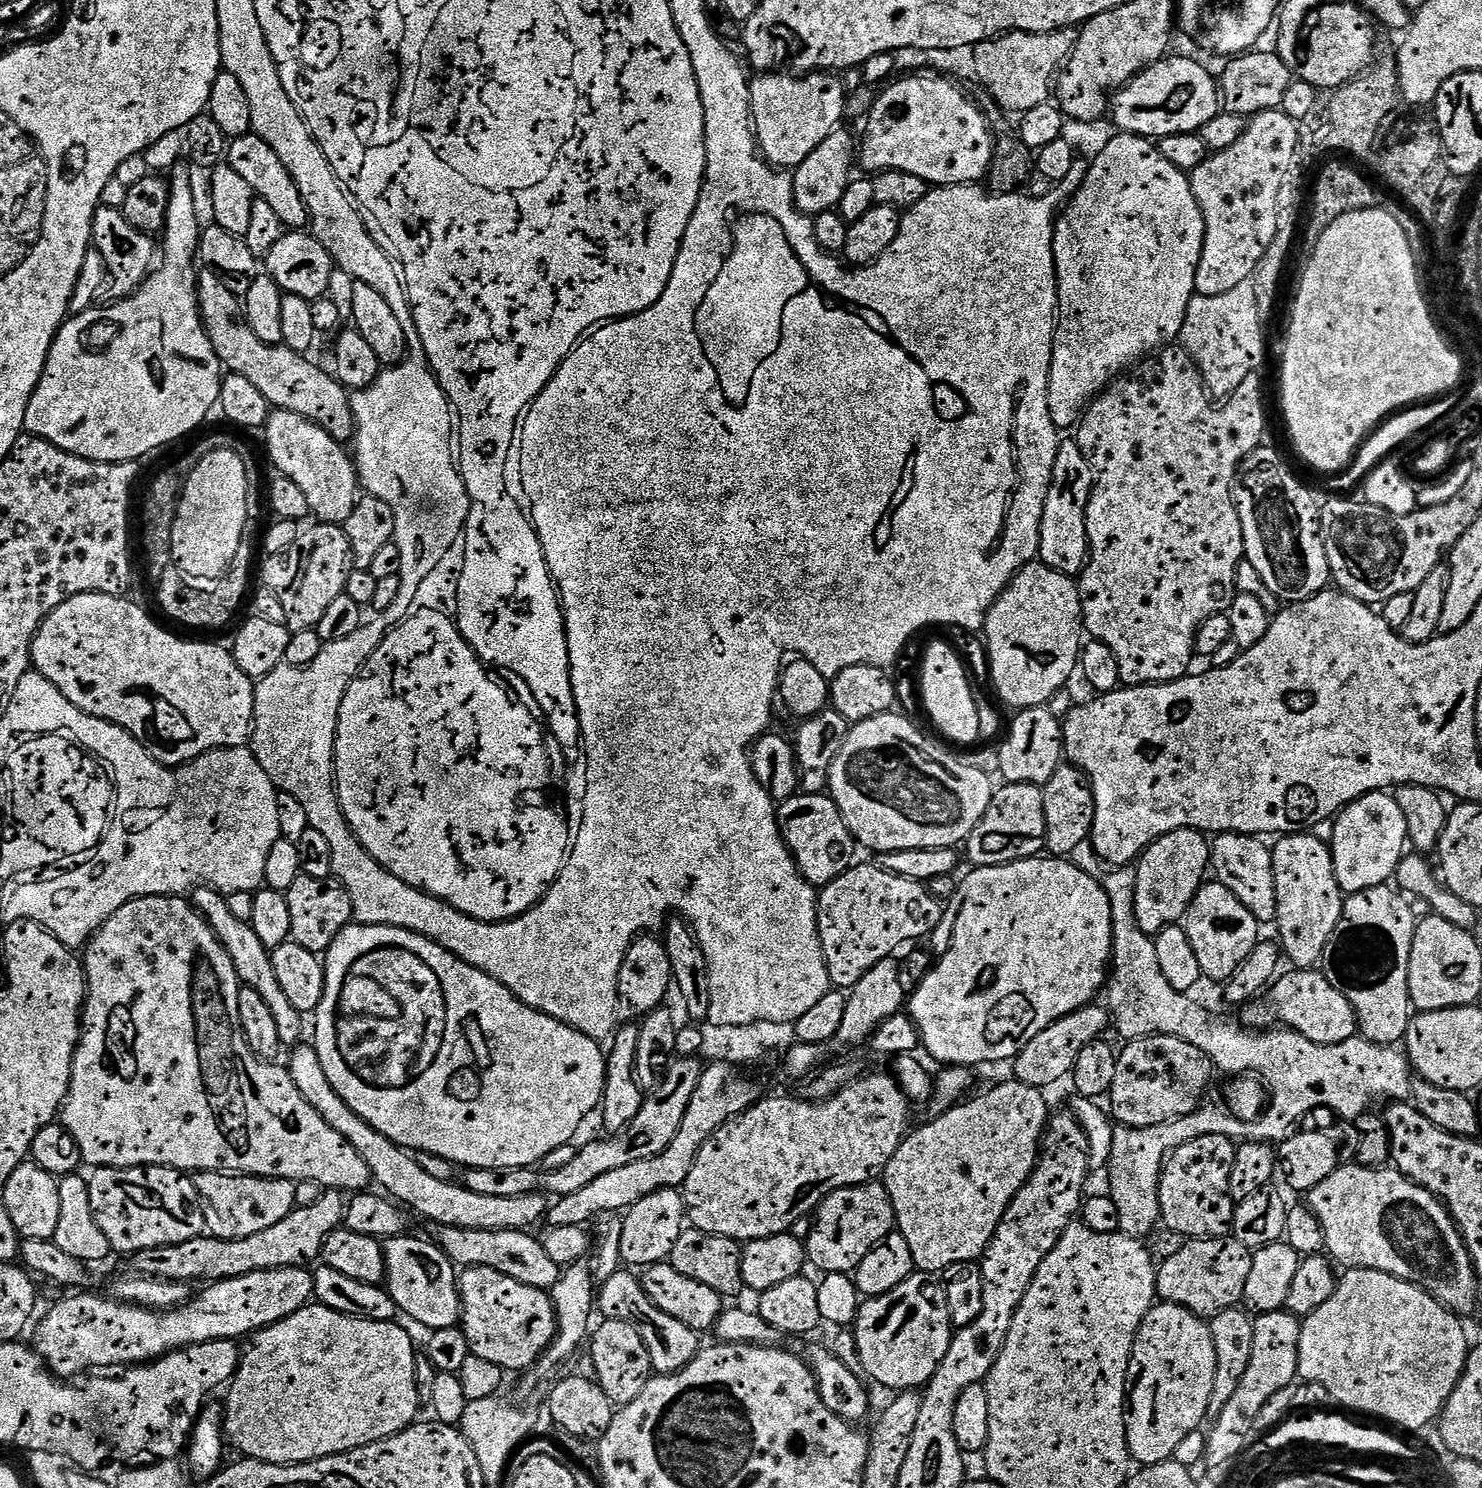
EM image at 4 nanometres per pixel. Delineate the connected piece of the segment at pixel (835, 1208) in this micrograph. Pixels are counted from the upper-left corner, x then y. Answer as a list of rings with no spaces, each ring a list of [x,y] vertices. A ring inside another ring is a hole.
[[[880,1182],[854,1185],[832,1192],[820,1205],[816,1224],[806,1238],[806,1256],[823,1273],[855,1273],[856,1268],[876,1248],[893,1234],[896,1225],[894,1204]]]

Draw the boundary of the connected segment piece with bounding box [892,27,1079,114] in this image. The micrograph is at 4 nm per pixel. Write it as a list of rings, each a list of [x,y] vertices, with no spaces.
[[[1075,27],[1050,32],[1007,32],[991,41],[978,45],[922,50],[921,47],[903,47],[892,54],[895,66],[910,74],[928,69],[945,77],[960,81],[978,78],[988,86],[995,100],[1008,112],[1023,114],[1035,106],[1047,104],[1054,92],[1054,79],[1067,63],[1069,54],[1077,44],[1079,31]]]

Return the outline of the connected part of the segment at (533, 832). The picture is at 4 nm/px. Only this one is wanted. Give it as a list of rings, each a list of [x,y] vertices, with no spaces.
[[[374,650],[364,669],[348,684],[340,713],[336,741],[340,743],[340,796],[344,796],[344,808],[356,824],[353,832],[360,845],[390,874],[420,892],[427,892],[439,900],[457,908],[462,914],[495,924],[512,920],[523,912],[529,912],[548,893],[548,886],[558,878],[565,859],[574,843],[574,826],[567,824],[574,808],[584,808],[586,798],[586,762],[580,766],[552,766],[544,758],[544,750],[536,746],[532,720],[546,718],[542,714],[528,714],[526,708],[512,706],[508,700],[500,700],[500,692],[494,692],[488,678],[484,680],[484,668],[468,668],[468,684],[460,680],[460,668],[442,668],[444,652],[428,652],[428,660],[412,660],[412,668],[380,668],[380,660],[392,660],[390,652]]]

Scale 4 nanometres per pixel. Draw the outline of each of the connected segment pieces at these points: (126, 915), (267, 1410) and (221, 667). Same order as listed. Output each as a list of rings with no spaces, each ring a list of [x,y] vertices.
[[[140,896],[137,900],[126,902],[118,911],[110,914],[110,918],[106,923],[93,934],[91,940],[88,941],[86,947],[83,949],[82,963],[84,965],[84,978],[88,981],[88,994],[84,1001],[80,1042],[76,1046],[76,1056],[72,1059],[72,1077],[70,1078],[70,1086],[68,1087],[68,1099],[65,1100],[62,1109],[62,1123],[66,1130],[70,1130],[70,1134],[74,1134],[74,1142],[78,1142],[78,1150],[82,1150],[82,1158],[85,1165],[90,1166],[92,1164],[91,1167],[93,1169],[146,1168],[155,1166],[158,1168],[177,1168],[179,1172],[185,1174],[227,1172],[242,1176],[262,1176],[265,1180],[290,1180],[293,1182],[313,1180],[314,1183],[321,1184],[321,1189],[339,1190],[345,1194],[359,1194],[373,1183],[372,1171],[370,1170],[370,1166],[366,1166],[366,1162],[362,1162],[362,1154],[358,1154],[358,1150],[354,1150],[354,1146],[350,1146],[350,1142],[346,1142],[346,1138],[342,1138],[342,1134],[338,1134],[338,1130],[331,1128],[322,1118],[322,1114],[318,1114],[318,1110],[314,1110],[314,1106],[310,1106],[310,1102],[306,1102],[306,1098],[302,1098],[298,1086],[294,1086],[292,1076],[288,1073],[287,1067],[280,1062],[261,1060],[260,1057],[252,1053],[252,1047],[246,1042],[244,1031],[240,1025],[238,994],[242,985],[238,974],[234,970],[234,962],[230,962],[230,954],[226,954],[226,950],[220,944],[220,940],[214,934],[214,930],[208,924],[208,921],[204,919],[202,913],[197,910],[196,905],[192,903],[191,899],[184,896]]]
[[[313,1302],[307,1308],[290,1314],[269,1328],[261,1328],[247,1341],[248,1349],[243,1349],[240,1366],[230,1381],[232,1393],[228,1396],[228,1412],[226,1408],[226,1432],[238,1447],[244,1451],[245,1457],[263,1460],[265,1464],[308,1464],[312,1460],[321,1460],[327,1456],[339,1456],[342,1452],[352,1452],[372,1444],[375,1440],[384,1440],[387,1436],[395,1436],[403,1428],[417,1419],[416,1411],[422,1408],[419,1398],[419,1387],[416,1385],[415,1364],[418,1359],[416,1348],[412,1345],[412,1336],[396,1322],[374,1322],[363,1320],[357,1316],[347,1316],[341,1312],[330,1310],[325,1304]]]
[[[87,592],[81,596],[71,596],[62,606],[50,613],[36,631],[32,640],[32,662],[35,671],[47,678],[53,686],[74,706],[94,718],[102,718],[111,724],[122,726],[134,739],[144,744],[158,763],[165,766],[179,766],[197,760],[202,754],[215,748],[243,748],[252,739],[252,721],[256,719],[256,684],[253,677],[247,676],[232,657],[231,651],[220,644],[203,644],[200,640],[183,640],[172,632],[167,632],[160,624],[155,624],[136,604],[131,604],[124,596],[107,596],[97,592]]]

